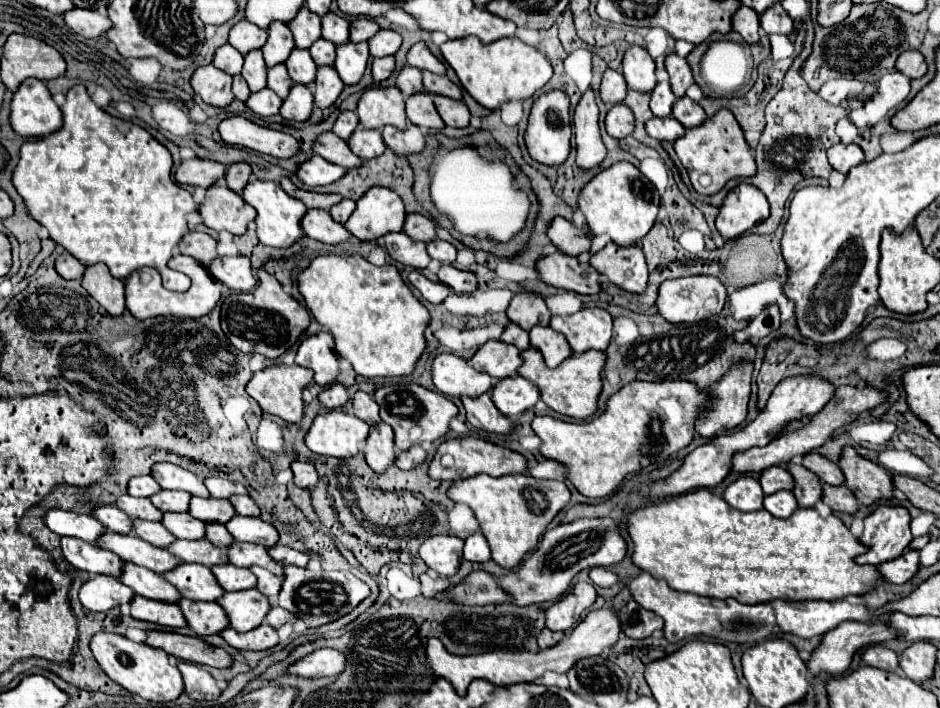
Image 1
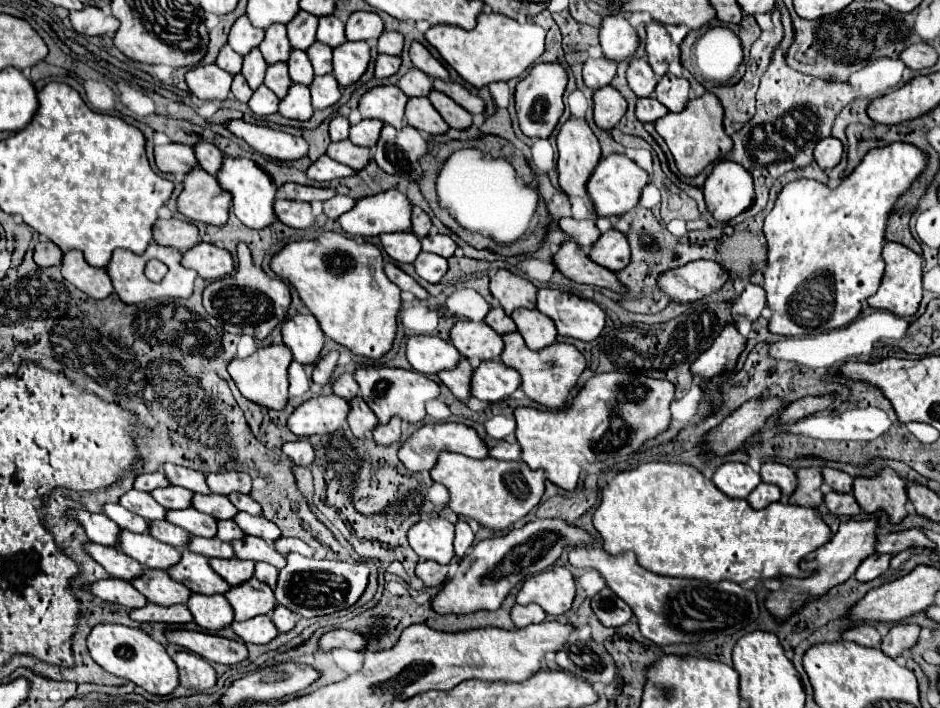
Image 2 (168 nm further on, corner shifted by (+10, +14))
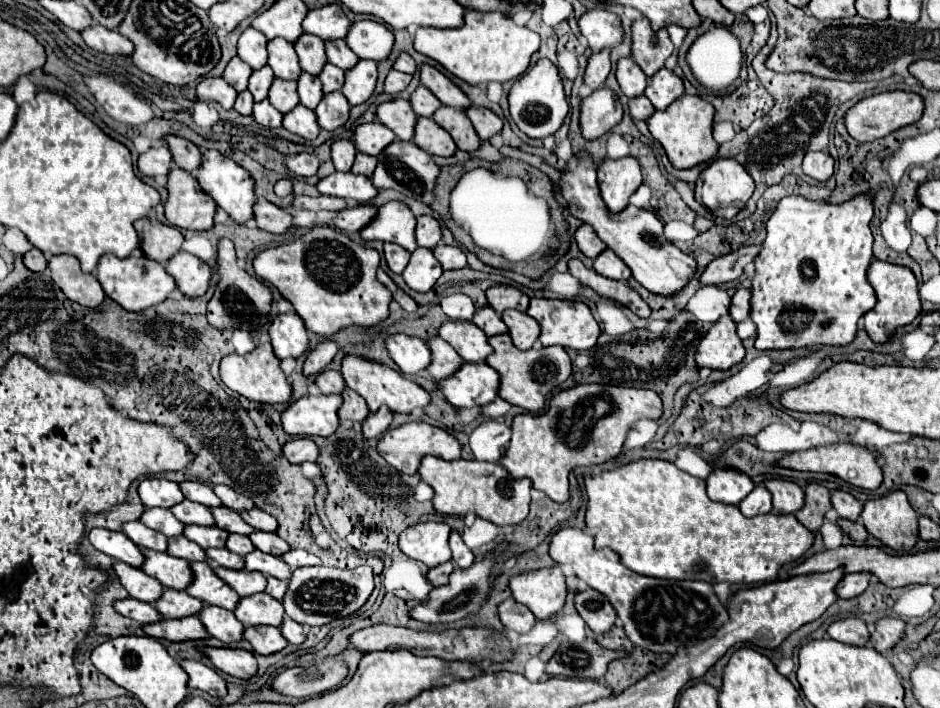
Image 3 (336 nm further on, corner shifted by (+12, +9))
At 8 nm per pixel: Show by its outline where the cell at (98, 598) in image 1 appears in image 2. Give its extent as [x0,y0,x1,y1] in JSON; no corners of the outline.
[87,577,147,609]

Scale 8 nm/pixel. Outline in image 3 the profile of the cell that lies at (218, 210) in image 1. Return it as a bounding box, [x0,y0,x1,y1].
[165,166,217,230]

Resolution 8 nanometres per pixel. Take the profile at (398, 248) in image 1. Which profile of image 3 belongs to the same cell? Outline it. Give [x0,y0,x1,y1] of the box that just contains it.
[383,244,409,274]

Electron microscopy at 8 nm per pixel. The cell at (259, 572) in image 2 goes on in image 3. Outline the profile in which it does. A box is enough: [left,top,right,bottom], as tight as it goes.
[265,576,287,600]

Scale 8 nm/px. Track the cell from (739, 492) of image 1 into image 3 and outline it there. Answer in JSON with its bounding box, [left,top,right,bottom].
[707,468,753,504]

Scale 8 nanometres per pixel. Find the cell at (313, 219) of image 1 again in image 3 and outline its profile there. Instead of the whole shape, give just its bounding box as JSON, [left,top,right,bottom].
[255,198,293,234]

